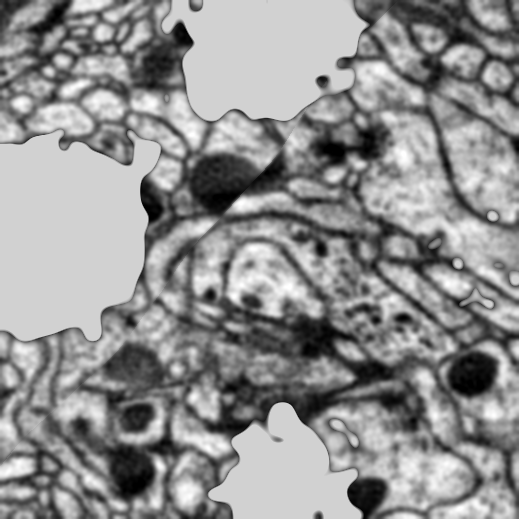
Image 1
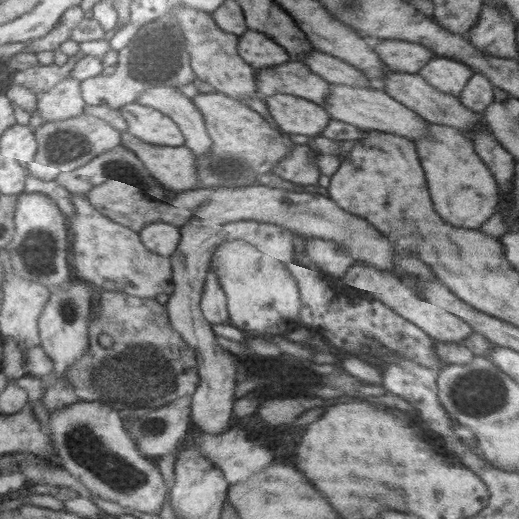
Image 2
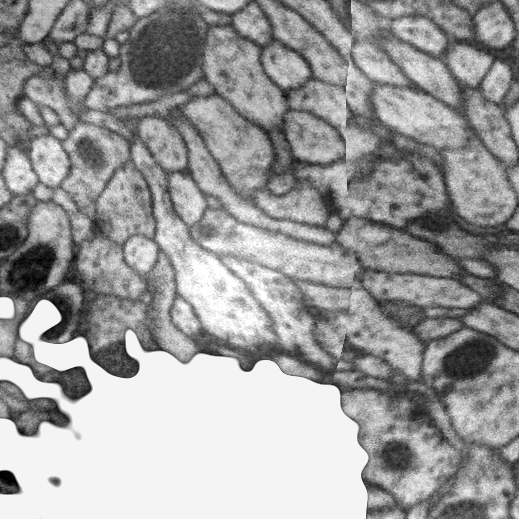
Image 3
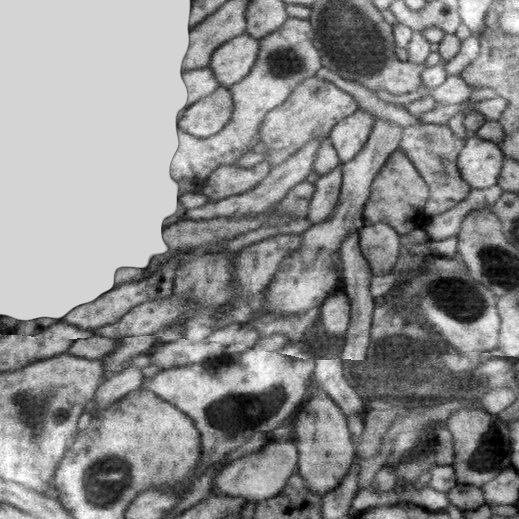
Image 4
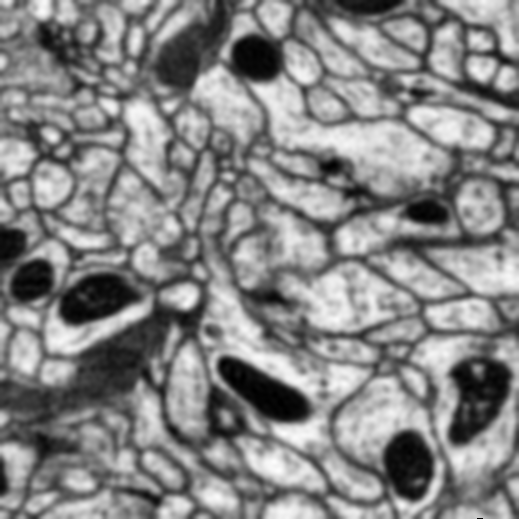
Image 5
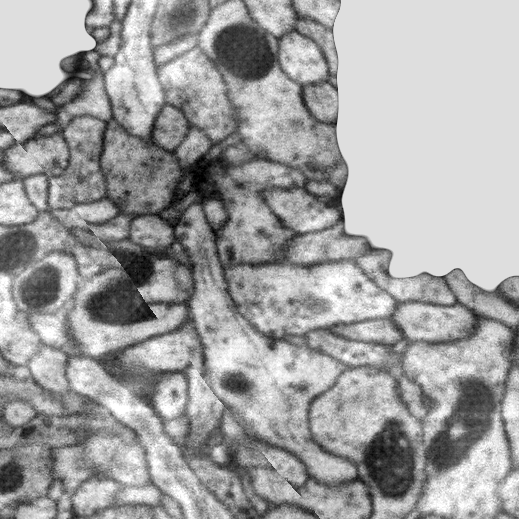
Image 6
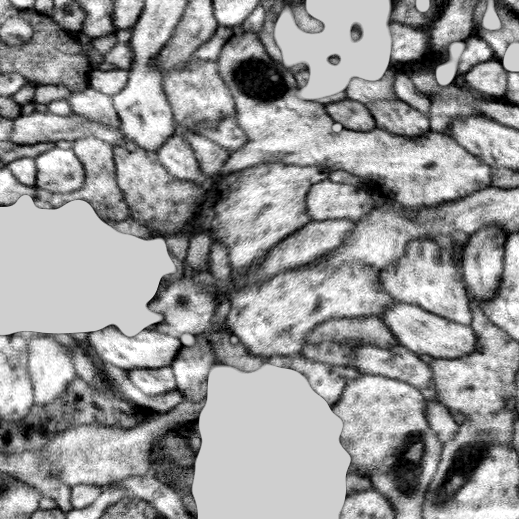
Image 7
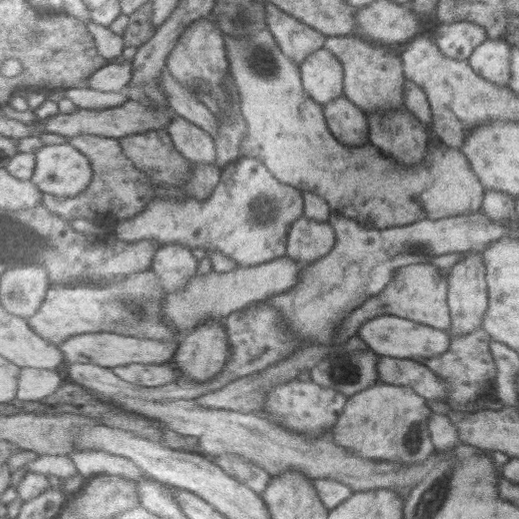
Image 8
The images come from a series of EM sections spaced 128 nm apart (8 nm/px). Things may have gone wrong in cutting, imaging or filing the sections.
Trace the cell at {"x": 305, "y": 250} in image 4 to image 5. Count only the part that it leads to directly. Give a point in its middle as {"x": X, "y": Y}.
{"x": 151, "y": 134}

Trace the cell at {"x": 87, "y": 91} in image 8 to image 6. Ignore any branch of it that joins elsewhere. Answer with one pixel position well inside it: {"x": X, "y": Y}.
{"x": 92, "y": 102}

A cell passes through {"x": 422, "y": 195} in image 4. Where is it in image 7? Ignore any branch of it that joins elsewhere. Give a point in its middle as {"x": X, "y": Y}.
{"x": 155, "y": 199}

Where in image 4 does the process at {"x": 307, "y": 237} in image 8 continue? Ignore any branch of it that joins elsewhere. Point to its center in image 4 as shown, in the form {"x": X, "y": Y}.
{"x": 282, "y": 177}

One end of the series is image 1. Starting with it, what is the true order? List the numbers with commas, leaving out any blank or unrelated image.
1, 2, 3, 4, 5, 6, 7, 8

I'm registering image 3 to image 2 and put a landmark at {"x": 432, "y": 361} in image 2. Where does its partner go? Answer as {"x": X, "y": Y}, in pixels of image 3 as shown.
{"x": 431, "y": 334}

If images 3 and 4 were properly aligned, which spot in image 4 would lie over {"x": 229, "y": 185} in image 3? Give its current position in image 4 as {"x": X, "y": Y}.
{"x": 289, "y": 162}

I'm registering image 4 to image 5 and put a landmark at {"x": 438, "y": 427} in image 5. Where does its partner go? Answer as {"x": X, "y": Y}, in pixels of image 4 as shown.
{"x": 70, "y": 446}

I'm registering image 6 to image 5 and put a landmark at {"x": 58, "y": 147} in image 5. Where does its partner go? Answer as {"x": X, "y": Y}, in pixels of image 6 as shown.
{"x": 51, "y": 118}

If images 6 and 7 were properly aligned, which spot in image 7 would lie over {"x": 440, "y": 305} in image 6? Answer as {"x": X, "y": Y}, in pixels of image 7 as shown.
{"x": 456, "y": 324}

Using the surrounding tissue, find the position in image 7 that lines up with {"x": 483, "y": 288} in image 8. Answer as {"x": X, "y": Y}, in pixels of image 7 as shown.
{"x": 504, "y": 278}

